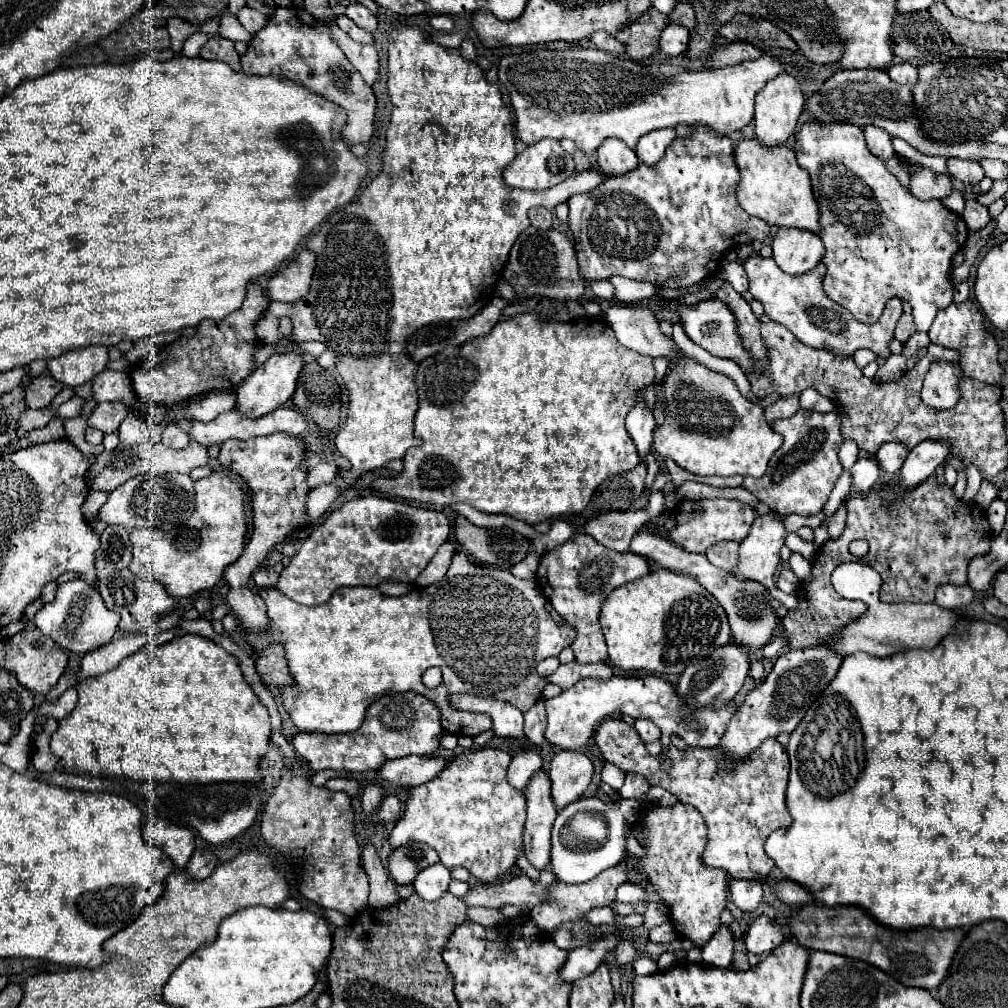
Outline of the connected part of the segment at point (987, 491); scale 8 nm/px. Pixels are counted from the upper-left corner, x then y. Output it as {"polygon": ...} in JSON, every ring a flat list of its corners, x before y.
{"polygon":[[982,480,982,488,978,490,974,504,976,504,980,510,986,510,988,504,990,504,996,496,998,496,998,488,996,488,990,480]]}

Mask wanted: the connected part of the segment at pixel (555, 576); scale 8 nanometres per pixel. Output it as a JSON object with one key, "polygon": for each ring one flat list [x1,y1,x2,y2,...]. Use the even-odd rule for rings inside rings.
{"polygon":[[576,534,572,540,556,546,554,550,542,556,536,580,544,596,554,606,554,610,576,630,576,640,572,642,576,662,590,664,590,662,604,662,608,658,606,640,600,628,602,604,606,602,608,594,614,588,640,580,648,572,650,572,648,560,642,558,640,554,614,552,598,544,588,534]]}

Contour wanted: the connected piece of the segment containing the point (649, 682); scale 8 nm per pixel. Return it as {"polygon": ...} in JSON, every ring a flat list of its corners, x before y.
{"polygon":[[612,676,608,680,600,678,582,678,576,682,576,686,564,690,560,696,544,700,546,702,546,716,548,716,548,728,546,728,546,740,560,748,560,750,578,750,580,746,586,746,590,738,594,736,598,724,602,724,606,718,620,718,620,716,632,716,648,718,652,720,660,730,662,736,670,738,672,734,678,734,686,740,690,748,714,748,734,710,736,702,730,702,730,706,724,706,722,710,690,710,682,700,678,700,676,690,670,682,646,676,646,678,628,678,628,676]]}

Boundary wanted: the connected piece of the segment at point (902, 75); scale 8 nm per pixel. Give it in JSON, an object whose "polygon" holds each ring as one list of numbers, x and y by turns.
{"polygon":[[908,62,890,66,890,68,888,68,888,74,890,74,890,78,894,78,896,82,906,84,906,86,910,86,910,88,918,82,918,66,908,64]]}

